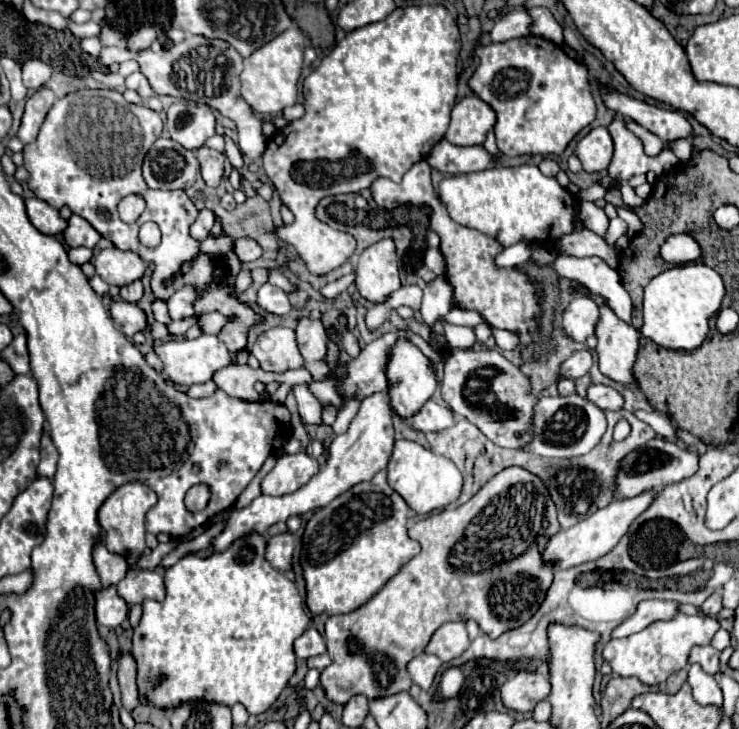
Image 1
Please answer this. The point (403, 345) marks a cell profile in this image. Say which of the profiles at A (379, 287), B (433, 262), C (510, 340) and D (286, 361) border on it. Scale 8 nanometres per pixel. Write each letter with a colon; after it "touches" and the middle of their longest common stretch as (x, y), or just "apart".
A: apart
B: apart
C: apart
D: apart

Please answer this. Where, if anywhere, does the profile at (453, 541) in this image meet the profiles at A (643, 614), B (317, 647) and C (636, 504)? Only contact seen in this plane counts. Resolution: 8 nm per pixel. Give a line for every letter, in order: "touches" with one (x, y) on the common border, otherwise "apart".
A: apart
B: touches (324, 640)
C: touches (545, 548)

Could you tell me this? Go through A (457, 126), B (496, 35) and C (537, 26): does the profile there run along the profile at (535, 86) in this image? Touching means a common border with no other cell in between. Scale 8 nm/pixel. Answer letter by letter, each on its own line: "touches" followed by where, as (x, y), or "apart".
A: touches (488, 106)
B: touches (511, 38)
C: touches (546, 38)

